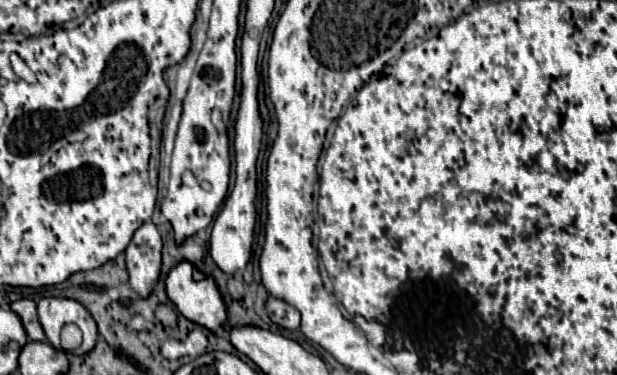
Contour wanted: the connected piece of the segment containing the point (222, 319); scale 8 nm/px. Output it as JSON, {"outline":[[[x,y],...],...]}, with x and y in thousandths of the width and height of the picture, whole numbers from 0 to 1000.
{"outline":[[[292,699],[285,715],[276,720],[276,731],[269,741],[272,795],[285,811],[288,832],[295,843],[337,875],[340,885],[350,885],[353,875],[370,875],[370,821],[366,821],[366,805],[363,805],[363,789],[360,789],[353,757],[347,752],[347,741],[331,741],[331,747],[318,752],[311,741],[311,725],[314,725],[314,709],[308,699]]]}

